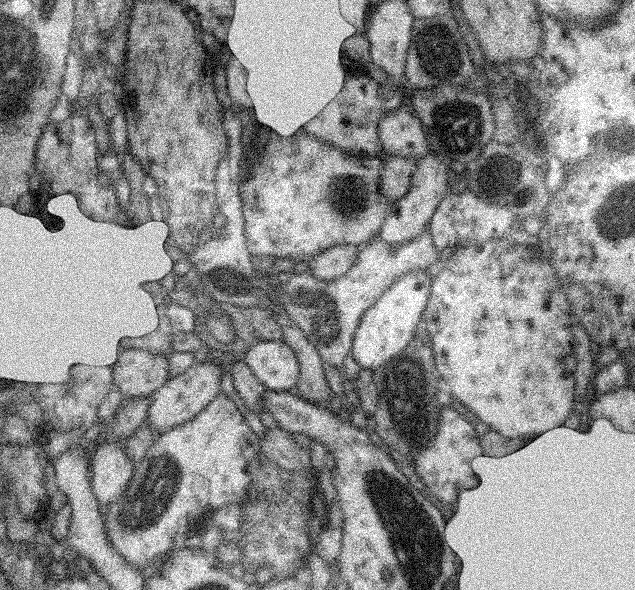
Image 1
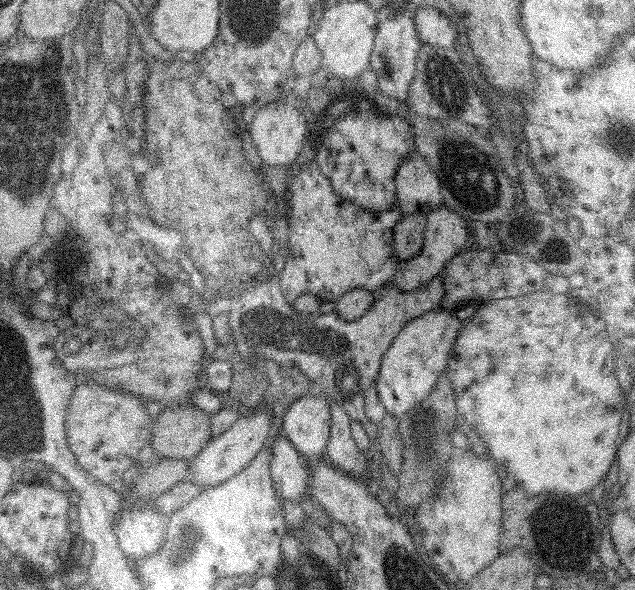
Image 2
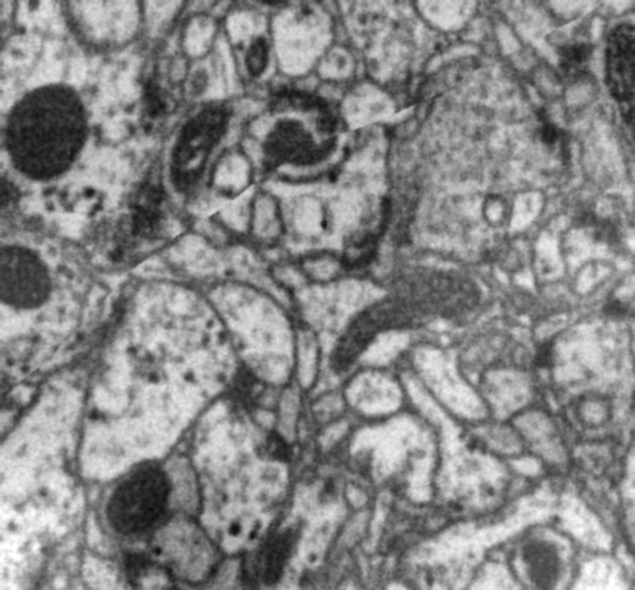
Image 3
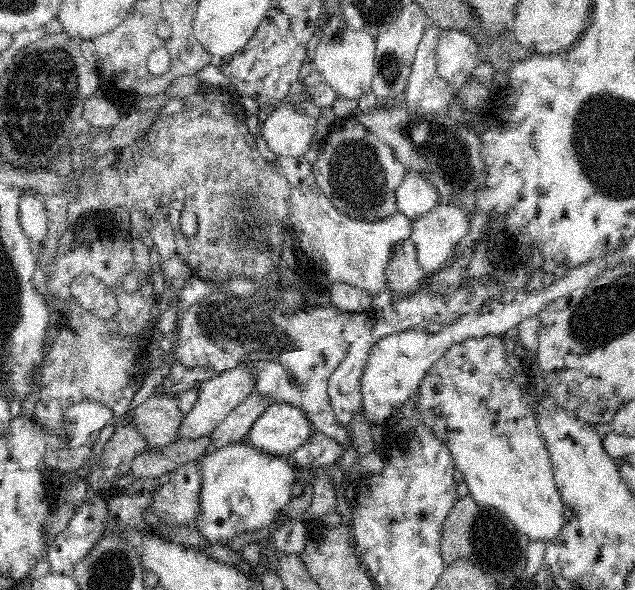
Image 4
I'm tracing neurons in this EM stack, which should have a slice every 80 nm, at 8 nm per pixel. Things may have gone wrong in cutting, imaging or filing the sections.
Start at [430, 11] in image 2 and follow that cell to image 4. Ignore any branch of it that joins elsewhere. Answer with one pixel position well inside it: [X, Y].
[456, 55]

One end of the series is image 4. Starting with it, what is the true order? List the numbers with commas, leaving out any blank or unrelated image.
4, 3, 2, 1

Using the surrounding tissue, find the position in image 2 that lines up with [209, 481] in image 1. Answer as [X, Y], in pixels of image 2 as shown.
[235, 548]

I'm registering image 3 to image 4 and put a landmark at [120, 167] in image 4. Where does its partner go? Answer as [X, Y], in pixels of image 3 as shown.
[567, 151]

